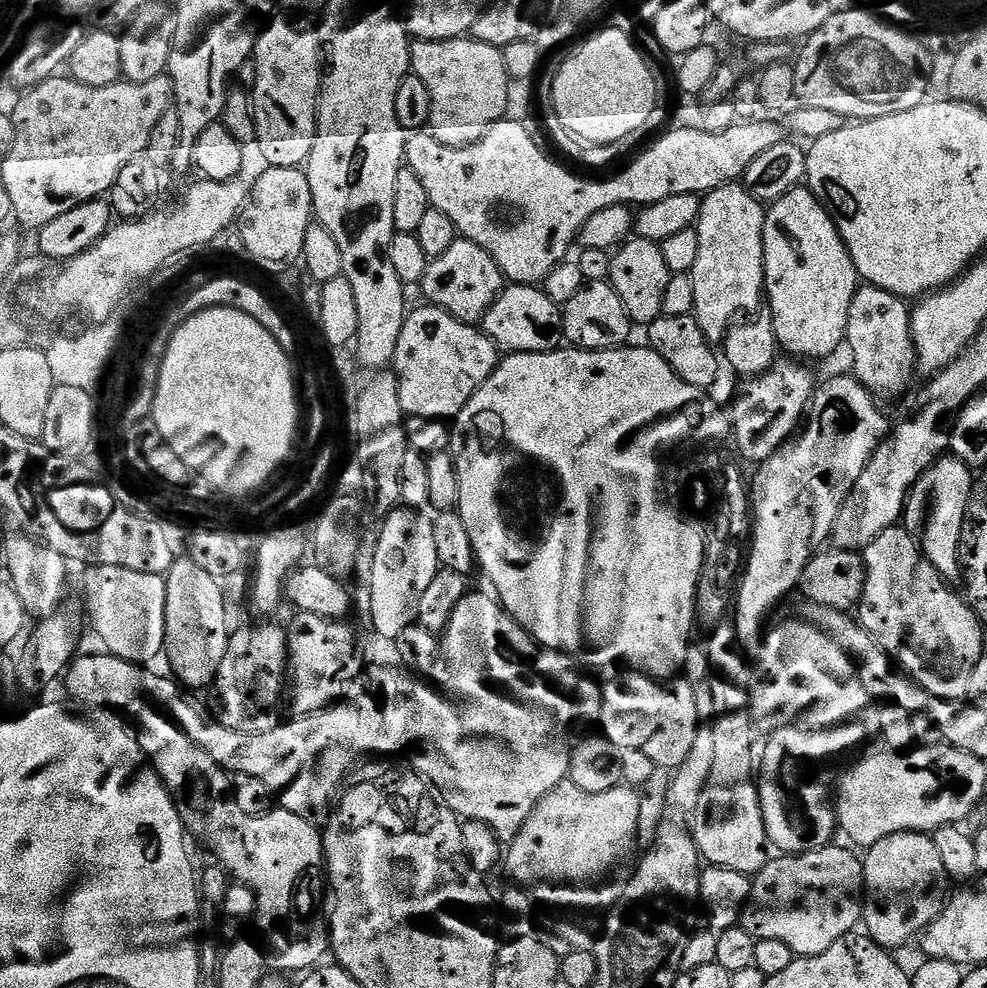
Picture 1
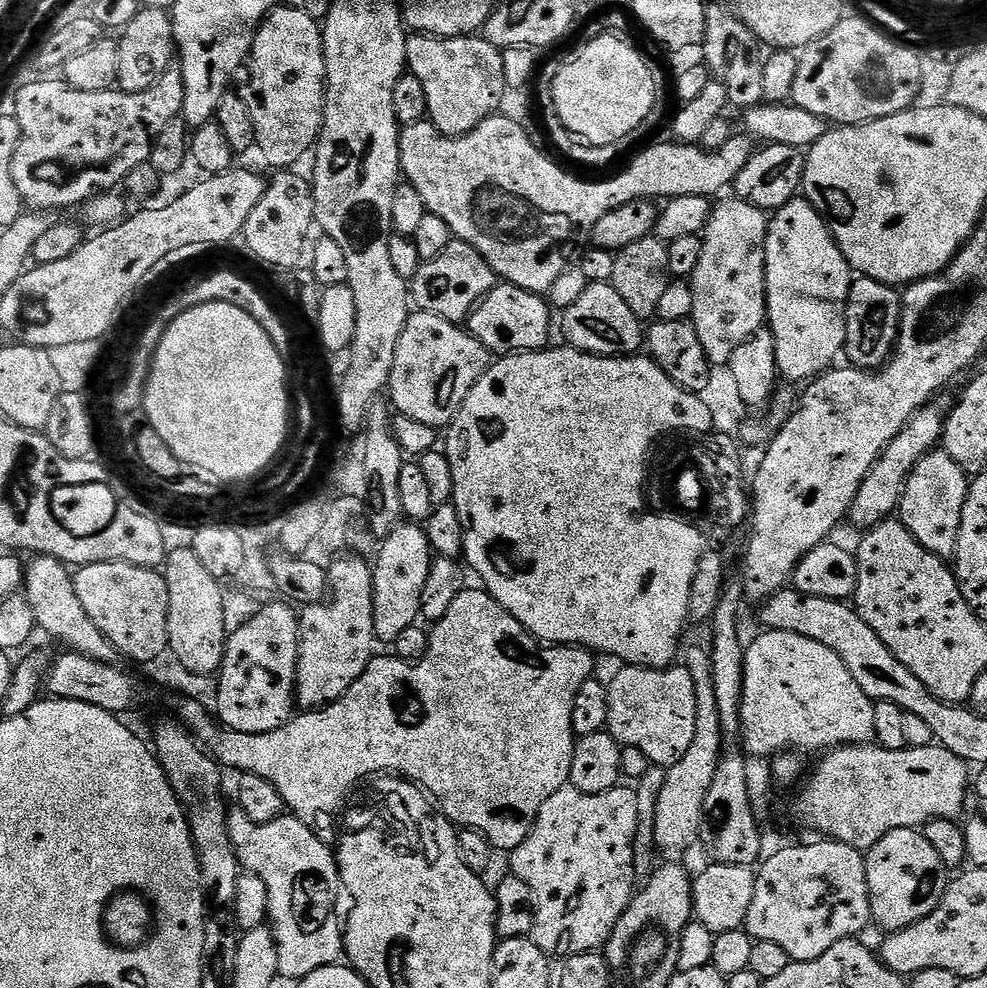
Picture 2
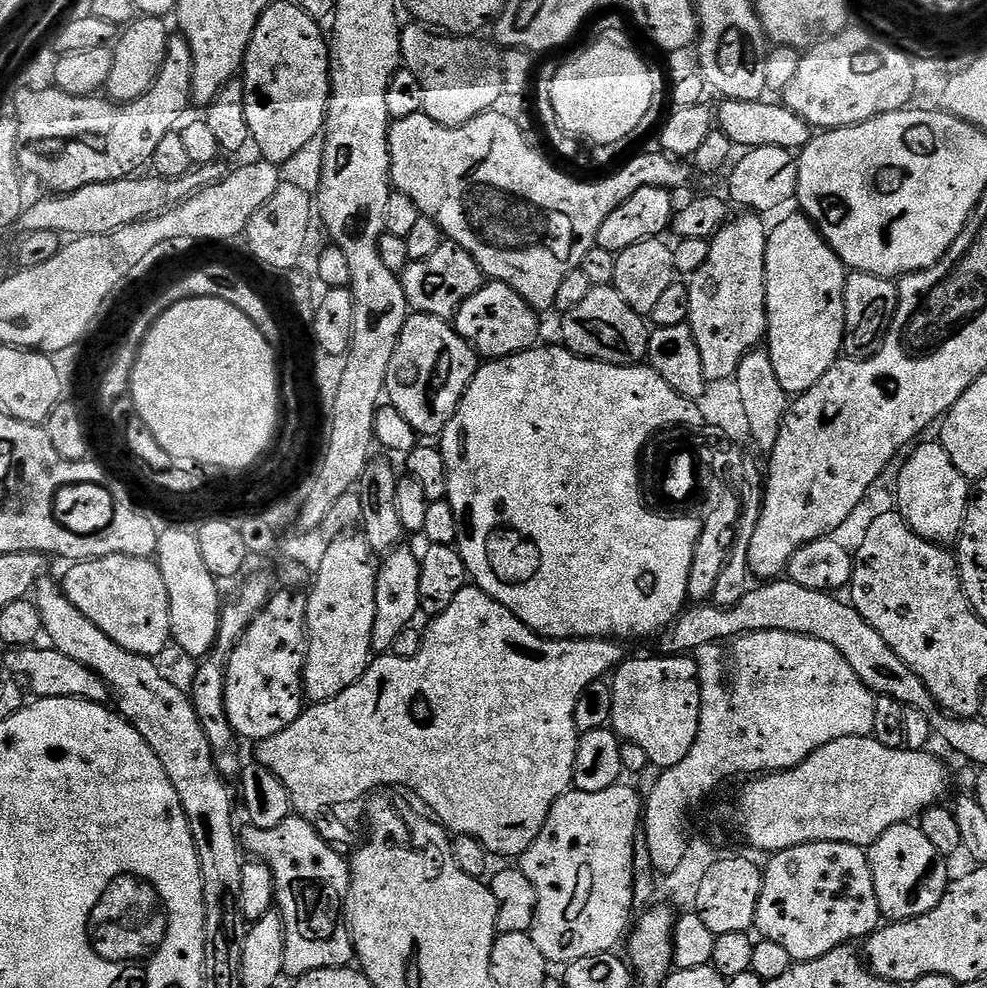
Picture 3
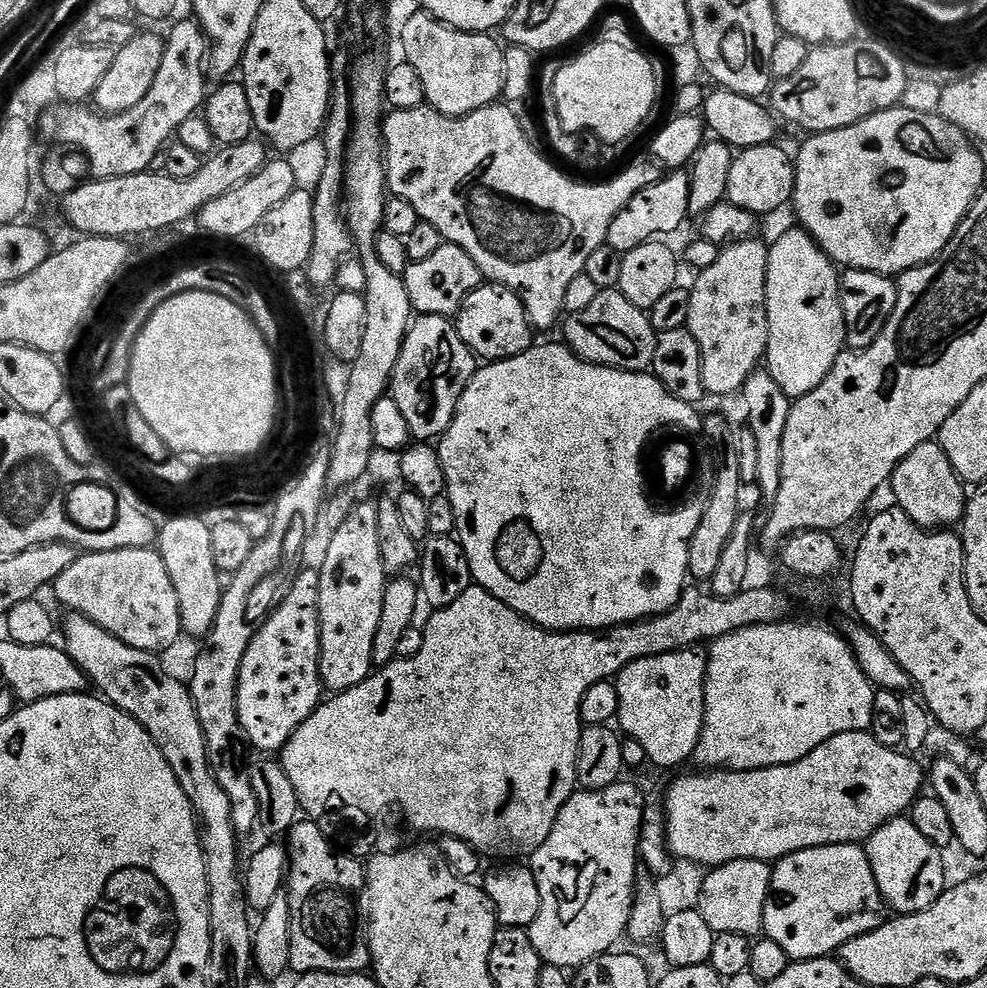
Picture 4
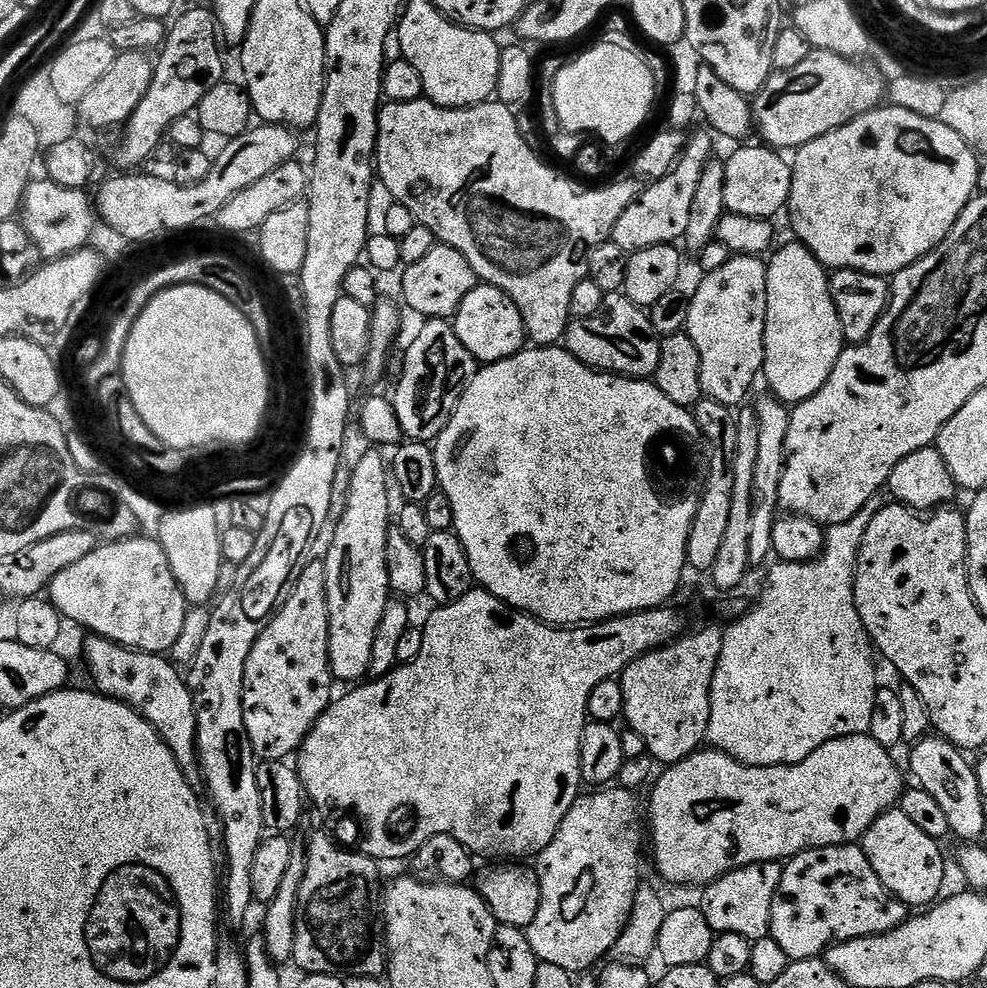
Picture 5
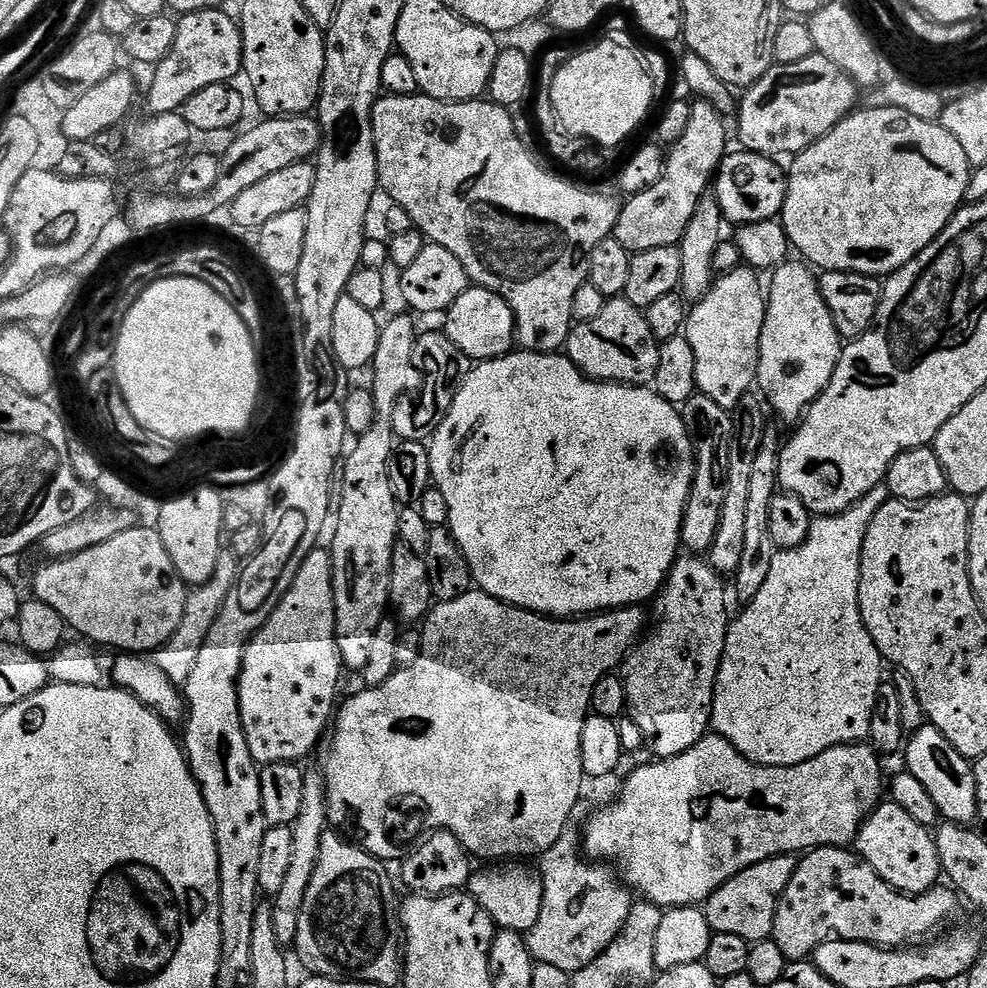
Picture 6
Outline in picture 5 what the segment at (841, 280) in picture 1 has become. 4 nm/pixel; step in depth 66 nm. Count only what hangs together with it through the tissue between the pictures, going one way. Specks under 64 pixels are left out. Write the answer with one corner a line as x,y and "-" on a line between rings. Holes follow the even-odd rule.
791,242
785,248
777,247
767,261
766,278
766,330
764,331
763,379
768,379
767,391
783,404
795,406
806,398
818,394
826,386
826,378
834,370
846,341
838,310
832,297
832,281
829,269
818,262
816,255
805,244

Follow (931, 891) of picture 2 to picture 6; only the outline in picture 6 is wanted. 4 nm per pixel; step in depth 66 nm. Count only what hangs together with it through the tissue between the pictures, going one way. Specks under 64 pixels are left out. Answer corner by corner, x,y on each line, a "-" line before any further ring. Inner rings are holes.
881,802
864,819
864,825
854,841
855,851
891,888
917,896
937,887
942,869
936,841
929,829
923,828
902,806

